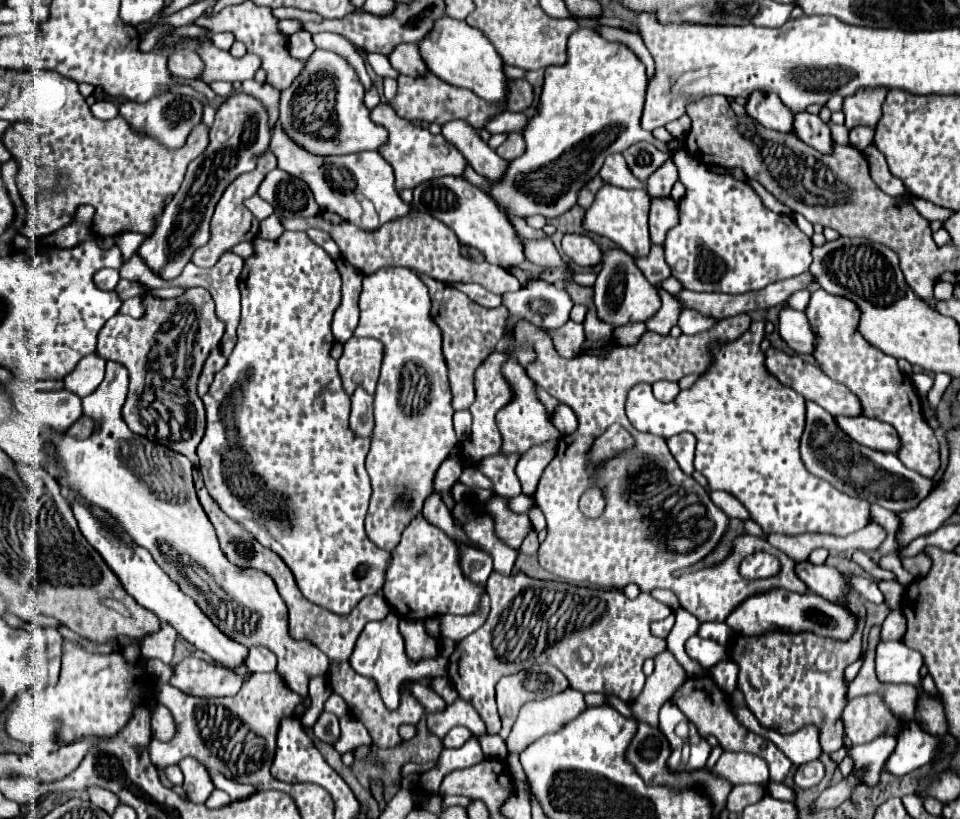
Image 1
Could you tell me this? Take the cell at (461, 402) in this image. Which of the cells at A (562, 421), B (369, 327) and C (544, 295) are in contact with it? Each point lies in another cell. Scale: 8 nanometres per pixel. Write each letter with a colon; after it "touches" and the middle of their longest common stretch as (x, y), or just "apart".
A: apart
B: touches (441, 339)
C: touches (506, 309)

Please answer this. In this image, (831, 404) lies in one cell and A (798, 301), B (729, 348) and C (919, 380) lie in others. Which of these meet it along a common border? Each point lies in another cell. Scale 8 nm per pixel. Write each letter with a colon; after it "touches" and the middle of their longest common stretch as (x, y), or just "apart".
A: apart
B: touches (780, 381)
C: apart

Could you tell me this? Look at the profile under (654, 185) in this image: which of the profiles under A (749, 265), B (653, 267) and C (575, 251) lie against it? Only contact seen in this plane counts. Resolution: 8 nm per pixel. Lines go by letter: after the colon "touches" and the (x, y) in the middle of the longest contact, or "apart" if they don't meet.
A: touches (676, 168)
B: apart
C: apart

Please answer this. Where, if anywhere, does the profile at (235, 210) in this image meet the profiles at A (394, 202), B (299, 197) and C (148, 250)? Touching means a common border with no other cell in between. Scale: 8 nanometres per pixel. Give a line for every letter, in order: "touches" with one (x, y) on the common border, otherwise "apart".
A: touches (272, 153)
B: touches (263, 179)
C: touches (225, 190)

